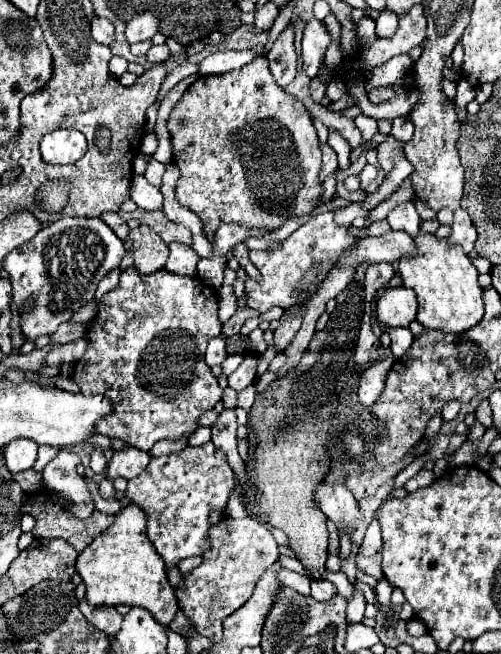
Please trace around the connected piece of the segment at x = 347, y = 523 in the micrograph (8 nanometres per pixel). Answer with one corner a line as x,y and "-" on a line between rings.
320,483
316,491
316,503
326,513
326,517
336,525
338,533
344,531
346,535
352,535
364,521
358,501
346,489
346,485

